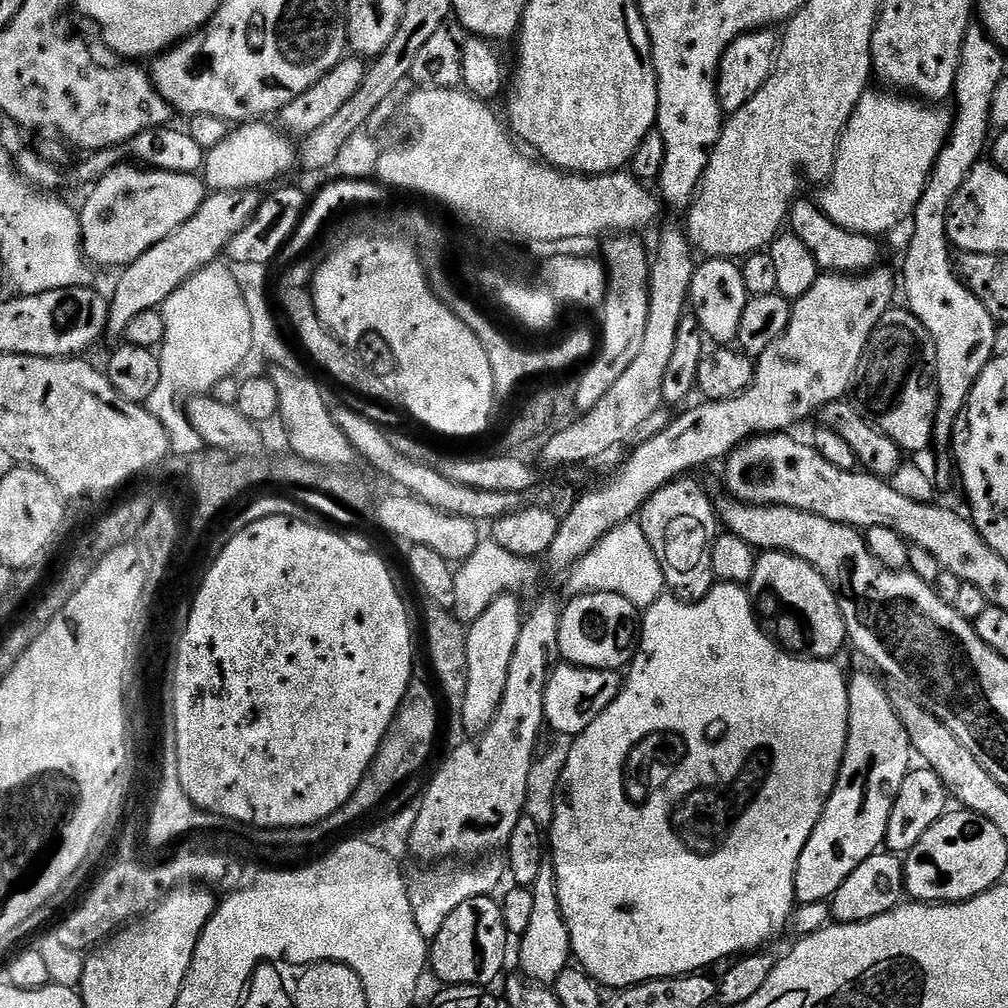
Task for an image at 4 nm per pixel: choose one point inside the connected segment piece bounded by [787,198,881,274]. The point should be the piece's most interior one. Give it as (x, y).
(838, 251)

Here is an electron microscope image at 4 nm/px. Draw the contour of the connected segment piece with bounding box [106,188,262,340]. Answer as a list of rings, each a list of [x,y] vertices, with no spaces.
[[[254,188],[212,192],[205,195],[202,206],[198,206],[198,214],[194,214],[190,222],[178,226],[178,230],[174,230],[170,238],[162,238],[158,246],[151,247],[141,258],[136,259],[119,273],[120,278],[116,282],[114,294],[111,293],[109,299],[107,337],[121,339],[135,315],[142,314],[148,309],[159,309],[170,298],[170,294],[174,294],[174,290],[178,290],[178,286],[185,284],[194,273],[202,271],[207,264],[217,263],[225,255],[228,243],[232,241],[234,234],[238,234],[238,230],[242,230],[242,226],[246,226],[250,218],[254,218],[254,214],[260,208],[261,199],[261,193]]]

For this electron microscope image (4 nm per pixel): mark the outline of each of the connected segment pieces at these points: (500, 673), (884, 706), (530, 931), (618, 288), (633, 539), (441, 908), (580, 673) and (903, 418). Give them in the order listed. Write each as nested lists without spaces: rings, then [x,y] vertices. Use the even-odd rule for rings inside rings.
[[[509,594],[507,596],[499,596],[486,611],[474,623],[467,625],[466,631],[468,633],[468,641],[466,642],[466,662],[468,663],[468,681],[466,682],[466,702],[462,702],[462,710],[458,714],[458,720],[464,723],[464,728],[473,734],[485,732],[490,726],[490,722],[494,722],[494,714],[498,714],[498,706],[502,702],[502,694],[506,690],[506,674],[510,671],[510,657],[514,654],[514,646],[518,646],[518,630],[522,623],[522,608],[520,612],[520,604],[515,595]]]
[[[864,672],[858,673],[854,678],[851,677],[848,680],[848,745],[844,751],[844,761],[840,767],[836,785],[826,802],[826,806],[822,810],[822,818],[818,818],[818,826],[814,826],[814,834],[810,834],[810,838],[798,858],[798,866],[796,867],[796,899],[799,903],[809,904],[810,902],[831,901],[836,891],[842,886],[842,882],[846,882],[846,878],[850,878],[850,874],[854,874],[854,870],[858,870],[858,866],[862,866],[862,862],[873,859],[879,853],[876,851],[881,851],[884,839],[886,838],[886,822],[890,822],[892,799],[896,797],[898,790],[902,790],[902,782],[906,778],[906,774],[913,767],[913,764],[914,753],[908,741],[908,735],[906,734],[906,730],[902,730],[902,722],[898,722],[898,714],[894,714],[894,706],[890,702],[886,688],[883,688],[874,677],[867,676]]]
[[[550,862],[542,866],[542,871],[531,886],[534,894],[534,911],[530,917],[530,926],[526,926],[523,936],[519,937],[520,968],[519,971],[530,980],[545,986],[555,985],[558,974],[570,967],[573,959],[572,943],[568,922],[564,919],[558,902],[558,882],[556,871]]]
[[[616,234],[607,241],[609,244],[604,248],[602,260],[608,273],[608,293],[604,296],[602,305],[604,325],[601,326],[600,332],[598,328],[598,355],[587,365],[589,368],[581,374],[574,391],[580,414],[588,412],[598,406],[598,402],[602,402],[606,390],[610,390],[610,386],[614,386],[614,382],[618,382],[618,378],[626,374],[627,368],[634,363],[634,358],[638,358],[638,350],[642,350],[642,342],[646,339],[646,318],[650,318],[650,248],[647,248],[640,238],[636,234]]]
[[[638,522],[622,524],[610,530],[567,573],[569,593],[583,596],[586,592],[609,592],[626,598],[637,610],[646,610],[659,596],[665,595],[666,585],[662,566],[642,534]]]
[[[496,858],[473,863],[474,866],[458,866],[459,864],[438,864],[422,868],[418,874],[409,879],[408,897],[411,909],[414,910],[414,920],[419,933],[424,939],[436,937],[446,918],[470,898],[489,896],[495,893],[502,878],[505,879],[506,868]],[[492,860],[492,861],[491,861]]]
[[[567,662],[557,664],[546,682],[544,719],[547,727],[567,738],[582,735],[586,726],[590,726],[590,722],[594,722],[594,718],[618,698],[621,683],[621,673],[611,668],[583,668]]]
[[[893,306],[878,322],[873,330],[860,366],[856,369],[854,387],[850,392],[854,407],[865,420],[887,436],[900,448],[901,453],[924,452],[933,447],[932,435],[938,410],[938,394],[936,393],[936,347],[934,338],[926,330],[926,326],[907,307]]]

